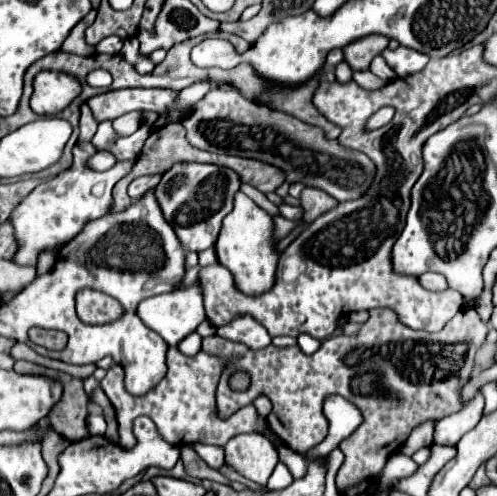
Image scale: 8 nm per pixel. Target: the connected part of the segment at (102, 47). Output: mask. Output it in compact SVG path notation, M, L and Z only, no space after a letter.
M109 35L109 37L105 37L103 41L99 41L99 43L95 45L97 53L109 53L109 55L119 53L121 47L123 47L123 39L117 37L117 35Z

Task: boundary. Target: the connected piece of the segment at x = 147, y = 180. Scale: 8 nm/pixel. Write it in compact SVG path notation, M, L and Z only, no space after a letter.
M143 175L143 177L133 179L131 185L129 185L129 197L131 197L133 201L141 199L141 197L143 197L151 187L155 187L159 181L161 181L161 175Z

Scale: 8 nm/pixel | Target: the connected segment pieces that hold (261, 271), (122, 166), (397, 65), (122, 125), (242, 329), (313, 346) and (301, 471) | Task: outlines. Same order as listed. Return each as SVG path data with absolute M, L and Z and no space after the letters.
M239 191L235 195L233 211L223 219L223 227L215 243L215 251L217 251L217 261L233 273L237 289L249 297L261 295L275 285L277 279L275 271L281 251L277 249L273 231L275 231L273 219L257 203L253 203L247 195Z
M77 143L73 149L73 165L57 175L55 179L49 179L37 189L33 189L9 215L9 223L13 225L15 241L17 241L17 253L13 255L13 261L25 267L37 267L37 257L43 251L53 251L59 245L73 239L87 221L99 219L101 215L111 213L113 207L113 187L119 179L131 173L133 161L119 161L109 171L93 171L87 163L97 153L97 147L91 143Z
M399 47L395 51L385 49L383 57L387 59L387 63L395 69L399 77L407 77L409 73L419 73L419 69L425 69L425 65L431 61L431 57L425 57L423 53L417 53L405 47Z
M133 111L133 113L127 113L127 115L121 115L113 121L113 129L117 135L121 137L127 137L131 133L135 133L139 129L139 113Z
M237 317L229 325L223 325L217 329L217 335L229 341L239 341L245 343L251 349L263 349L271 343L269 333L259 325L253 317Z
M299 335L297 341L299 341L299 347L301 347L301 351L303 351L305 355L313 355L313 353L319 349L319 345L321 345L319 339L313 339L313 337L309 337L309 335Z
M279 447L279 459L289 467L293 479L303 479L303 477L305 477L307 461L305 461L299 453L291 451L289 447Z

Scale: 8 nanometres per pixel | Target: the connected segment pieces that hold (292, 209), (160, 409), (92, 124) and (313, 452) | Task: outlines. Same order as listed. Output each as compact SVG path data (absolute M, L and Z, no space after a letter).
M281 204L279 206L280 215L289 220L301 220L303 218L303 209L300 206Z
M169 347L167 351L167 361L169 361L169 371L163 377L163 381L153 387L149 393L135 397L131 393L125 391L123 385L123 369L121 365L111 365L111 369L107 371L105 379L101 381L103 391L107 393L107 397L111 399L115 411L117 411L117 421L119 421L119 445L129 449L137 443L135 435L133 435L133 421L139 415L147 415L155 425L159 435L177 447L183 445L193 445L193 443L209 443L209 445L225 445L231 437L239 435L239 433L263 433L265 427L257 427L259 415L255 405L247 405L243 409L239 409L235 415L231 415L229 419L217 419L217 409L215 409L215 389L217 389L217 361L223 361L219 357L207 355L203 351L199 351L193 357L183 355L177 347Z
M85 103L81 105L79 130L79 141L82 142L90 142L93 139L93 135L95 135L95 131L97 131L97 121L95 121L91 109Z
M331 395L325 399L323 413L329 419L329 435L325 437L323 443L315 445L305 453L307 461L317 457L327 457L329 451L333 451L345 437L349 437L363 421L359 409L339 395Z

